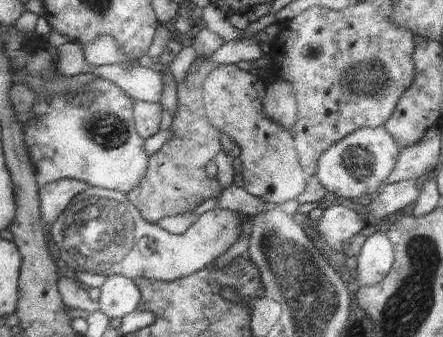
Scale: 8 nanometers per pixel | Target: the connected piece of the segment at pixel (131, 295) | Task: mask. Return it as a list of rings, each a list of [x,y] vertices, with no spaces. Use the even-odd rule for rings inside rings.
[[[122,274],[110,275],[102,287],[100,303],[109,319],[124,319],[142,303],[142,289],[136,280]]]

